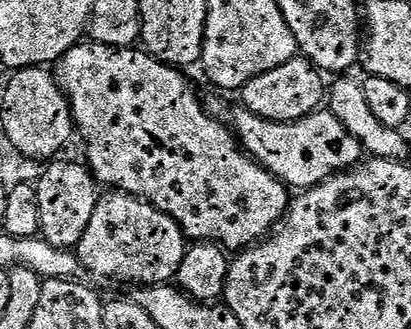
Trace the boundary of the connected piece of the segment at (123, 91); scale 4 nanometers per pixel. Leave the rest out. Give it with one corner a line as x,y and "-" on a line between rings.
82,41
76,43
70,51
64,52
56,64
55,74
65,89
65,95
69,98
69,108
73,111
73,121
79,135
85,138
85,155
87,166
93,173
98,184
106,188
126,191
129,195
136,195
138,199
144,199
147,203
152,203
157,210
162,211
167,217
171,217
173,222
181,229
181,234
189,241
204,241
206,243
220,244
233,253
240,253
254,243
261,242
280,224
284,219
286,211
289,209
291,199
275,199
275,207
271,205
271,181
276,181
277,176
273,175
265,166
262,166
248,151
244,150
236,134
229,131
213,115
205,112
205,107
201,104
201,99
197,96
195,88
189,84
189,79
184,70
170,67
169,64
161,62
144,49
134,49
133,47
112,47
92,41

